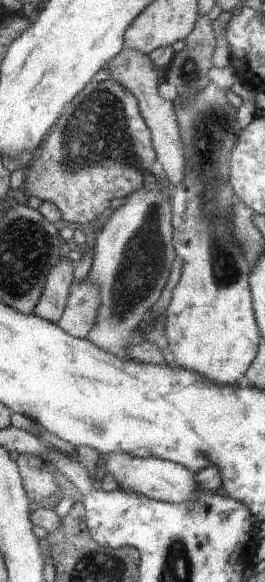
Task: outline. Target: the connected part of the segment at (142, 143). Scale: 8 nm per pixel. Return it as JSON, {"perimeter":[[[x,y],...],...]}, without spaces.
{"perimeter":[[[114,78],[92,82],[65,112],[45,141],[40,158],[32,162],[23,198],[33,196],[55,203],[64,220],[86,226],[94,224],[116,198],[128,199],[139,192],[149,182],[149,174],[159,157],[153,144],[153,131],[142,113],[141,100]]]}

